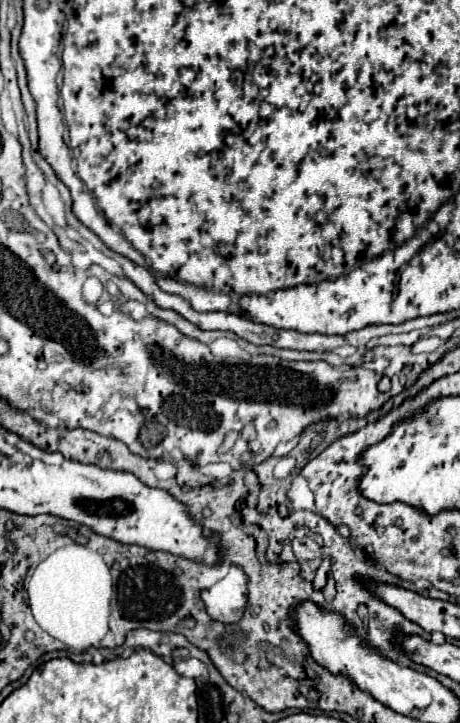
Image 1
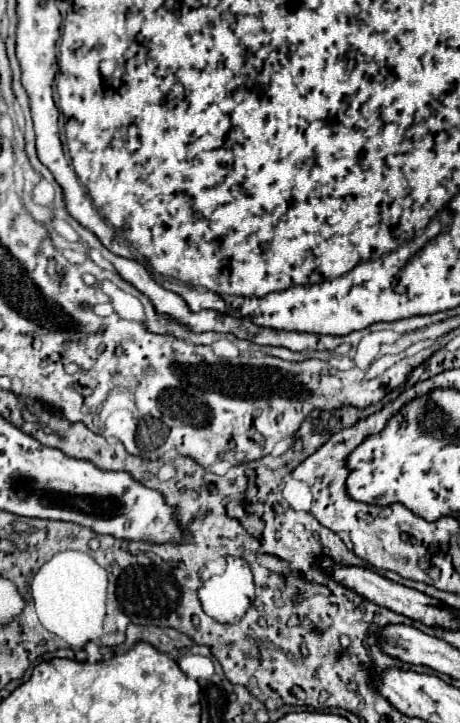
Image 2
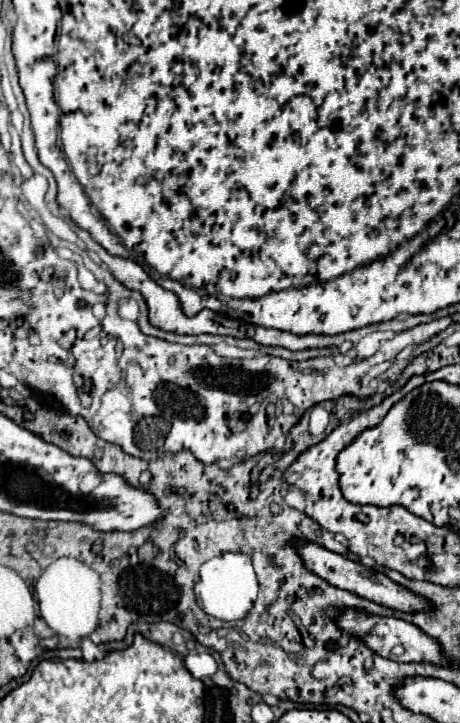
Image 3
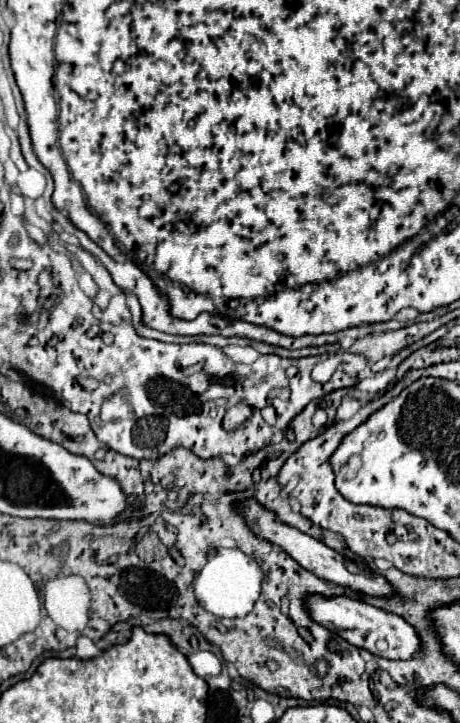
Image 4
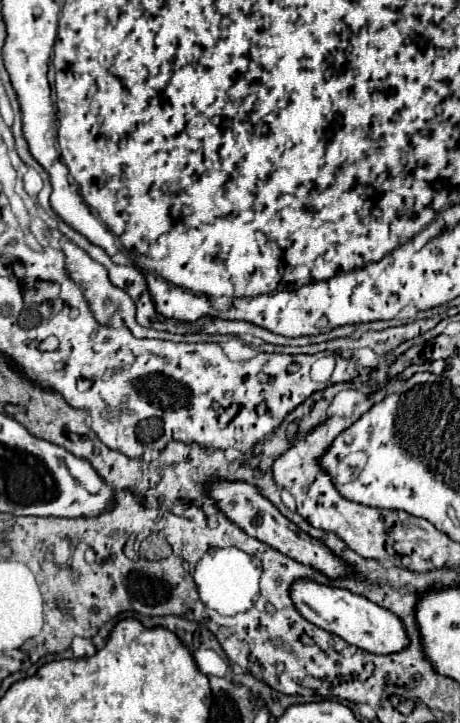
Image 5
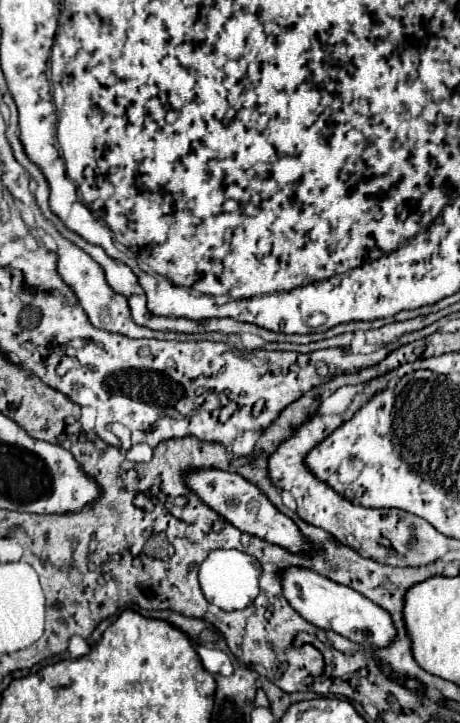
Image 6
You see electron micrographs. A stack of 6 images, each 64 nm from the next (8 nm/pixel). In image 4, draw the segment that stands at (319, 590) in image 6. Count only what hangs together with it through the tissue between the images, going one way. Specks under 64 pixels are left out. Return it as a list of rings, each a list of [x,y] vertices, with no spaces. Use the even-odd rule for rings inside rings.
[[[310,596],[308,610],[316,622],[324,624],[328,630],[336,632],[350,644],[364,648],[376,656],[382,656],[388,660],[410,660],[422,650],[422,642],[420,642],[416,630],[404,618],[384,612],[380,608],[374,608],[362,600],[350,600],[346,596],[336,596],[332,600],[324,600],[324,596]]]

